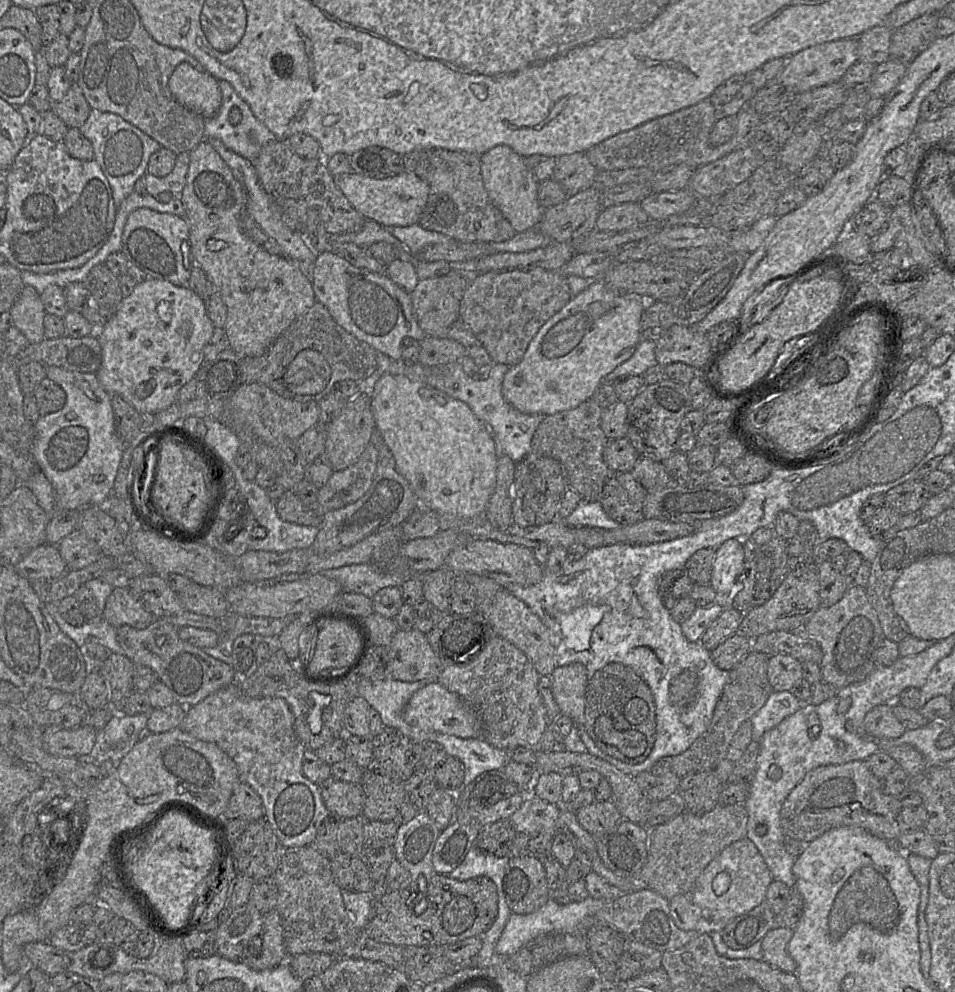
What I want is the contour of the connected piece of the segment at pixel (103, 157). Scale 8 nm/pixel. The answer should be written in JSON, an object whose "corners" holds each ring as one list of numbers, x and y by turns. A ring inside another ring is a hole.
{"corners":[[91,109,89,117,79,130,93,146,93,159,98,163,110,184,117,210,121,203,134,192,136,181,147,173,150,156,162,146,121,116,95,109]]}

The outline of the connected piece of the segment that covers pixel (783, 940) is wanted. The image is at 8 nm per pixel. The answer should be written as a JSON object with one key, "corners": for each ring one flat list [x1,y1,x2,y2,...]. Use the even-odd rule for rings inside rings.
{"corners":[[774,926,761,940,763,961,786,973,797,975,797,964,787,951,792,928]]}

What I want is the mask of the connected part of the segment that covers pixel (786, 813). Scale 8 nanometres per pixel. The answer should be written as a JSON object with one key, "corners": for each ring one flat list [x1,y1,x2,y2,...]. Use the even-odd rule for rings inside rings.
{"corners":[[865,760,825,765,809,771,784,800,780,825,786,837,802,843,839,827,862,829,887,842,897,842,902,833,915,830,904,826,896,796,883,792,883,780,871,773]]}

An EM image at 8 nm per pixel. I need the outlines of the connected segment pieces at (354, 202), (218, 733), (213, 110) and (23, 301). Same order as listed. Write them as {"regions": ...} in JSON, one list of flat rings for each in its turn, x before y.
{"regions":[[[350,172,336,177,335,183,354,209,366,219,385,227,418,224,429,196,429,185,412,172,402,172,384,179]],[[235,682,210,694,197,705,187,707,181,728,199,740,215,743,235,762,240,782,248,784,259,794,264,806,264,819,284,848,313,845,317,831,329,812,319,785,302,773,306,748,295,733,293,714,283,698,246,698,241,695,238,682]],[[180,63,175,68,168,87,180,104,205,119,213,118,220,109,222,93,218,79,207,71,196,70,189,63]],[[24,286,9,311,13,325,30,344,39,344,45,339,43,320,46,312,34,287]]]}

